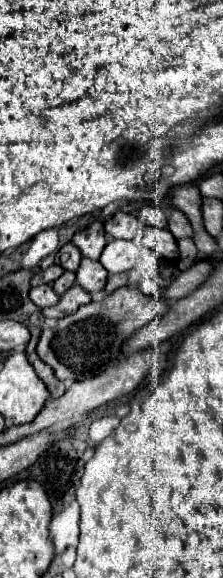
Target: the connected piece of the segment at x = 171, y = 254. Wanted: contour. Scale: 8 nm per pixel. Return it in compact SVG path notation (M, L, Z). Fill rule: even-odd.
M146 228L144 234L144 246L154 250L158 256L166 260L178 260L178 244L174 236L168 230L156 230L156 228Z

